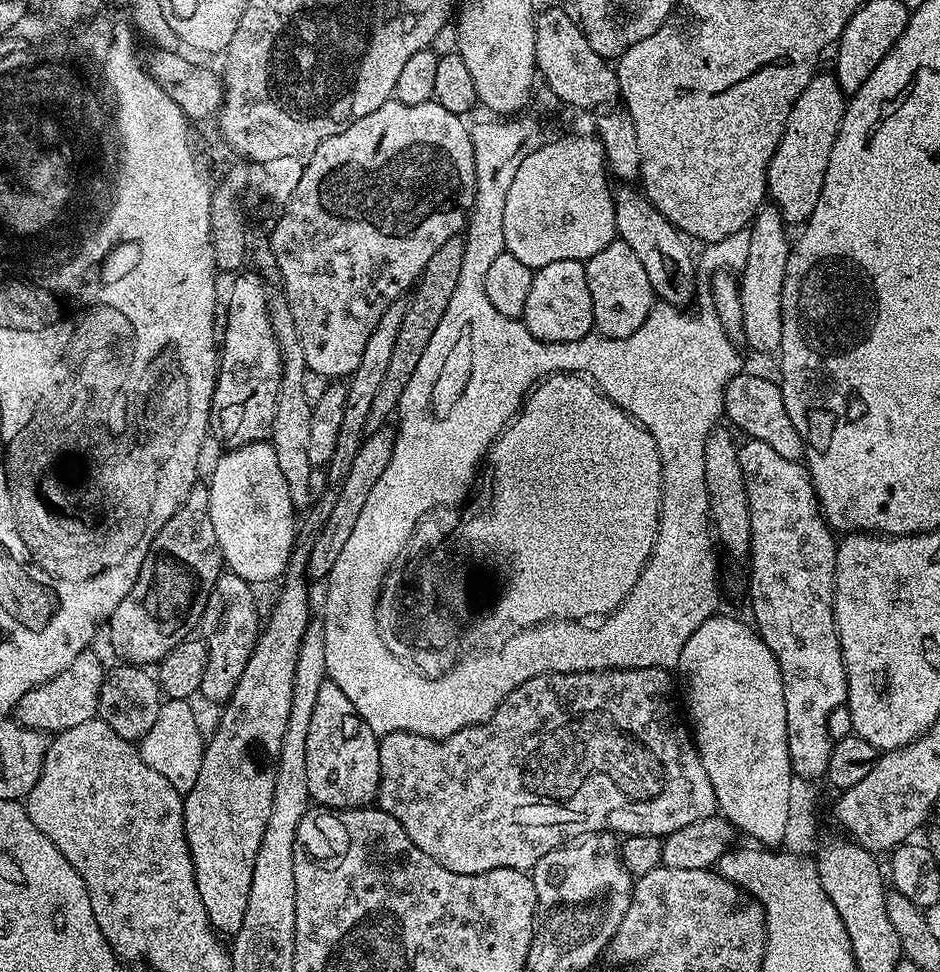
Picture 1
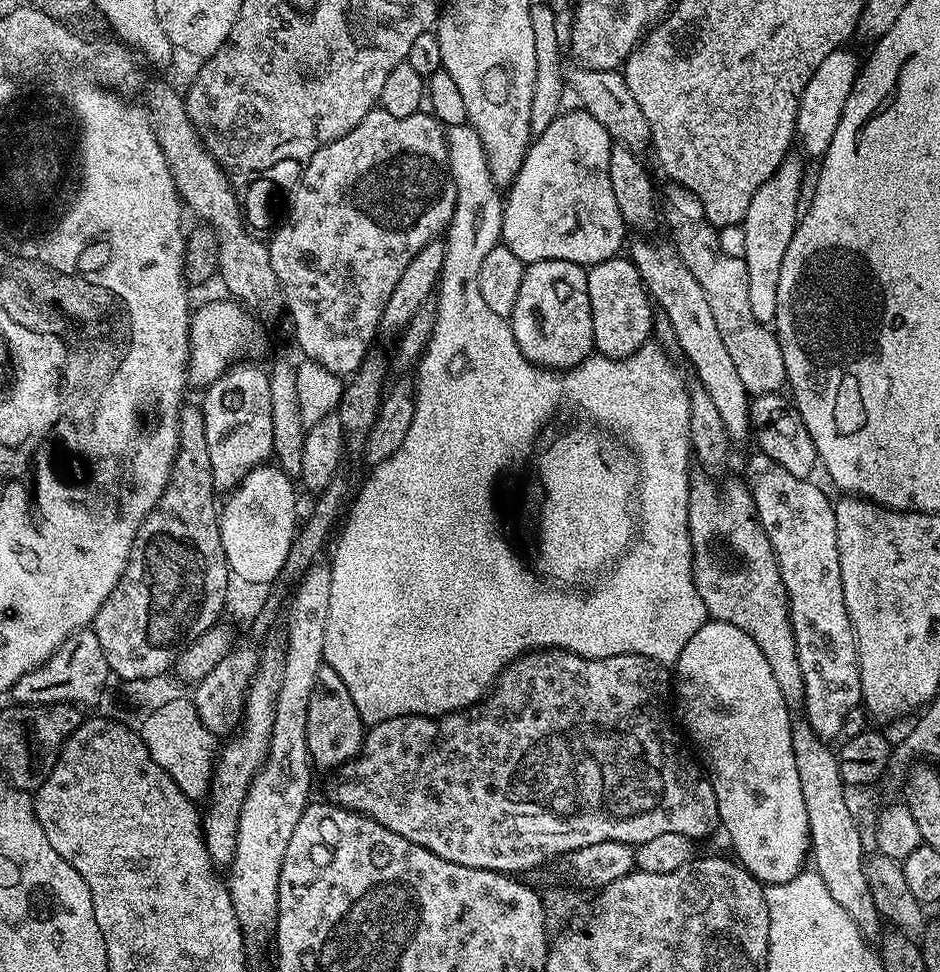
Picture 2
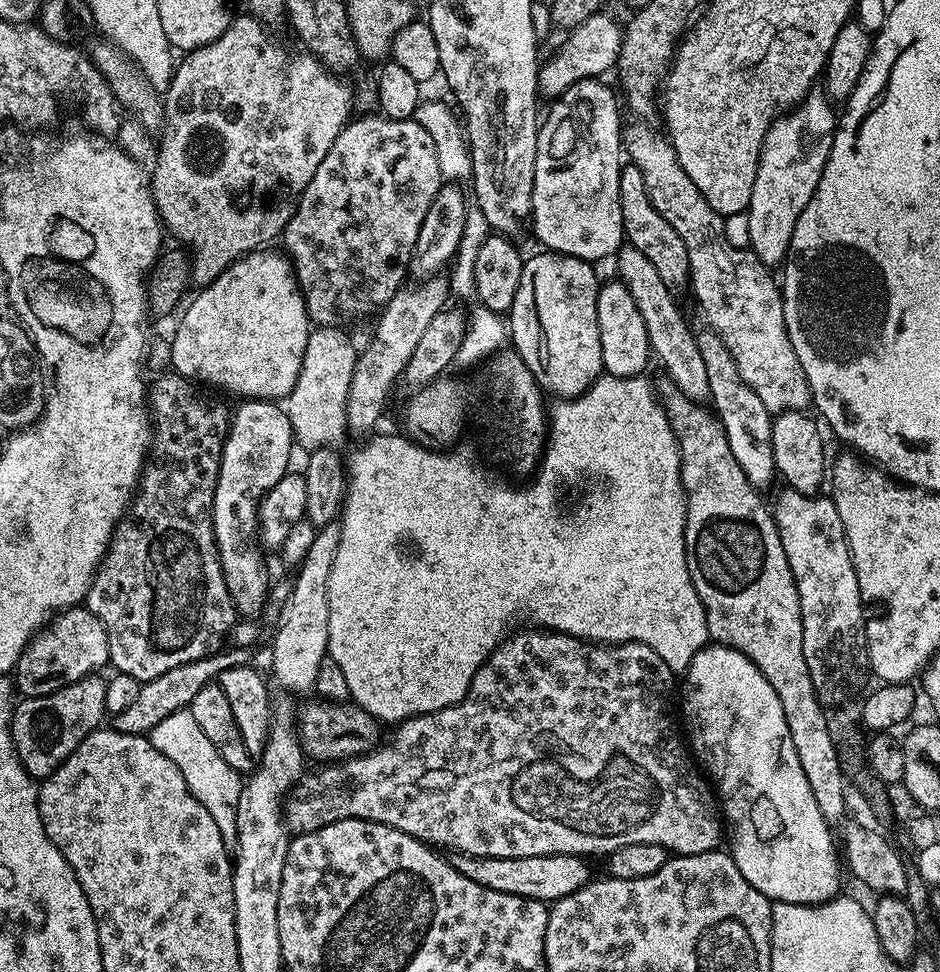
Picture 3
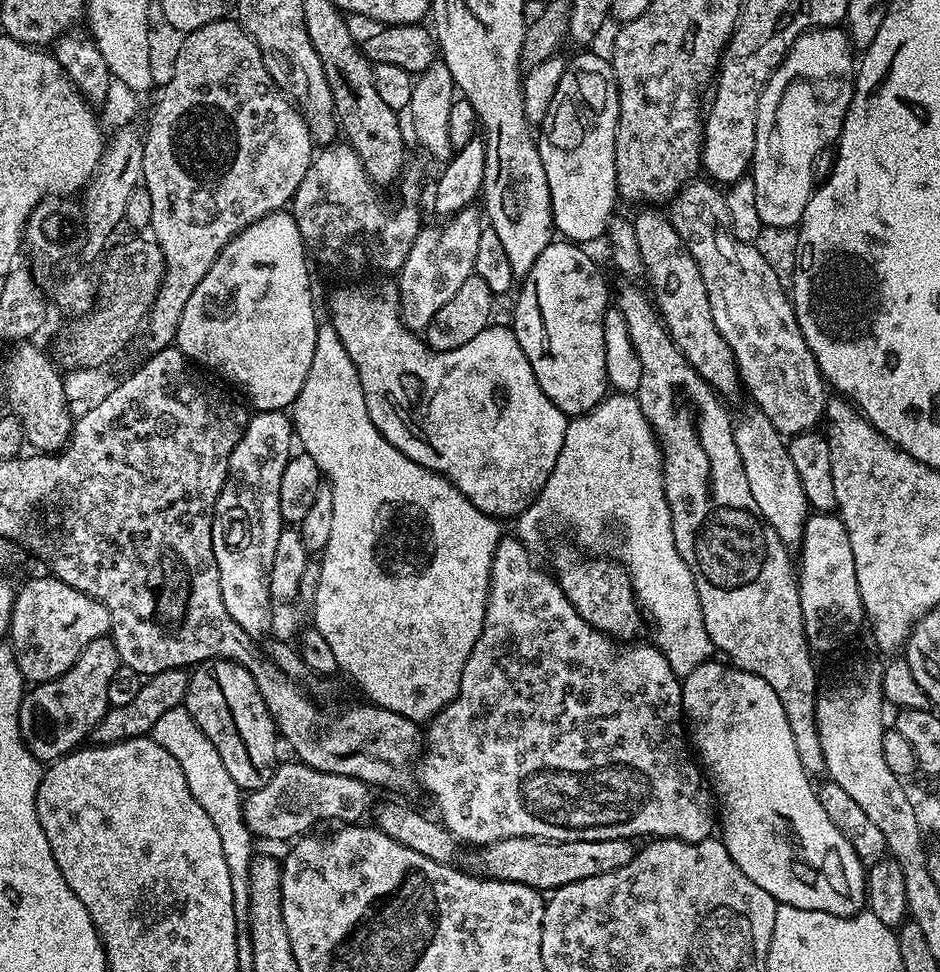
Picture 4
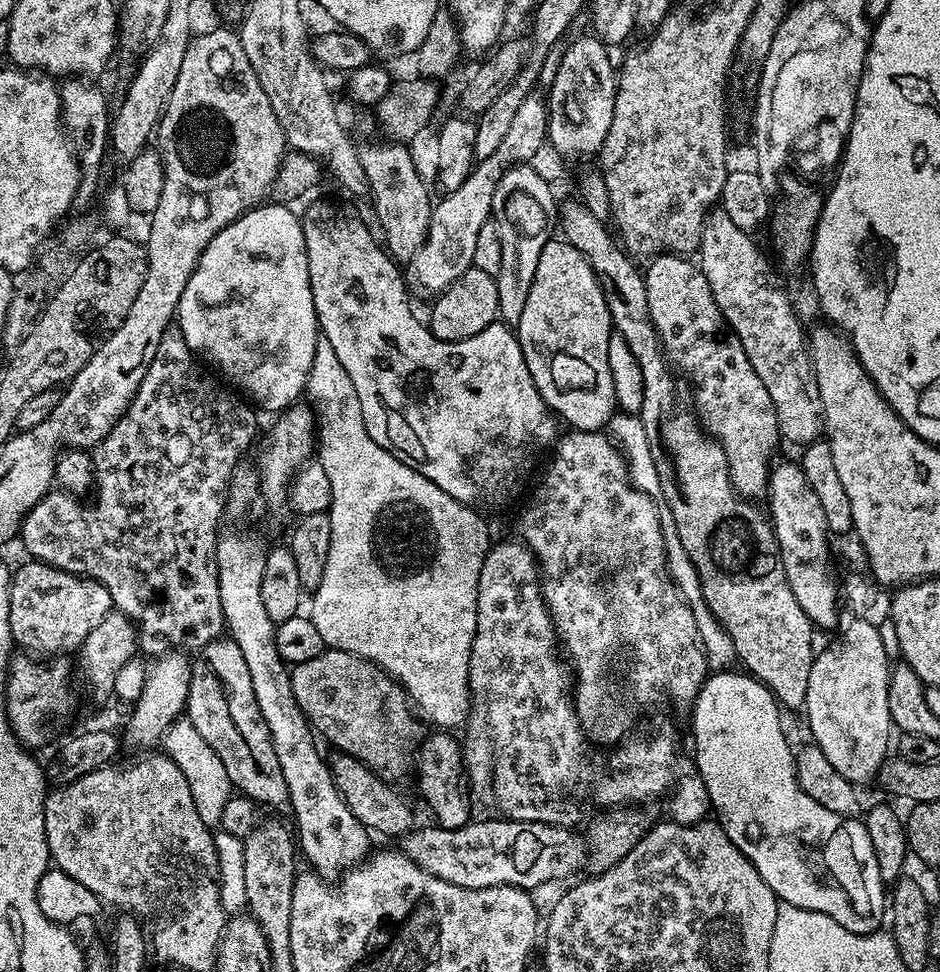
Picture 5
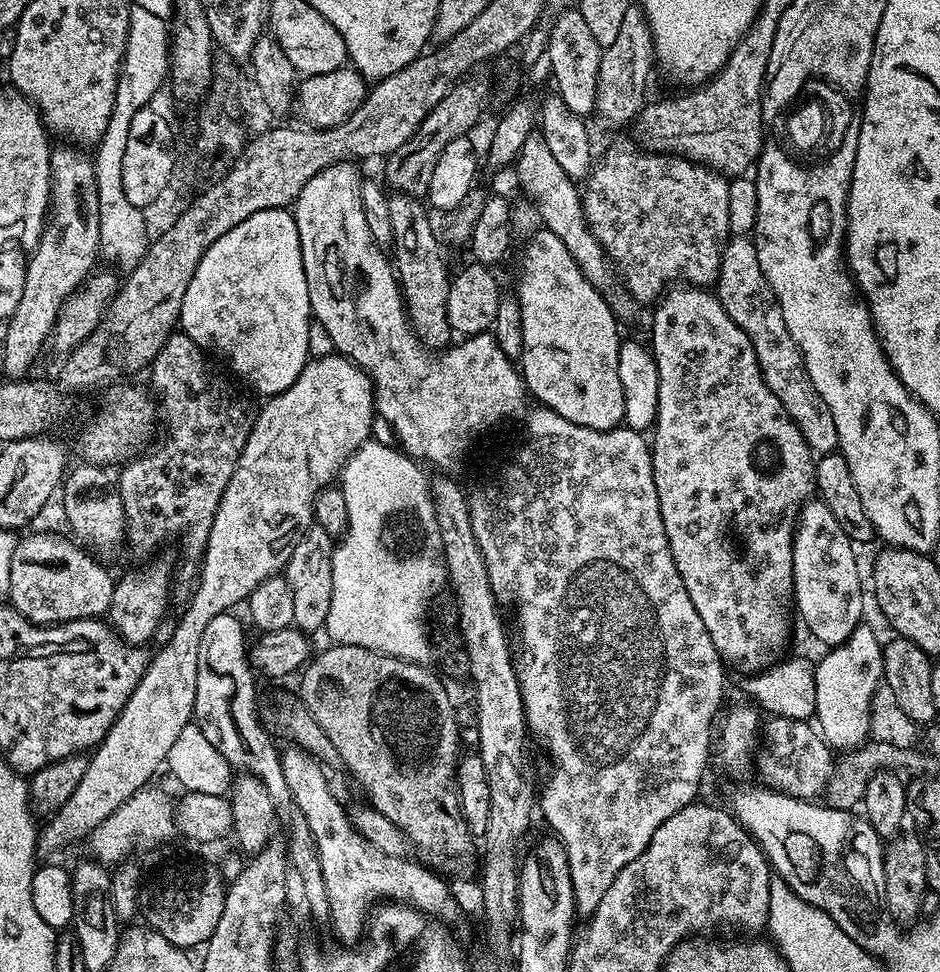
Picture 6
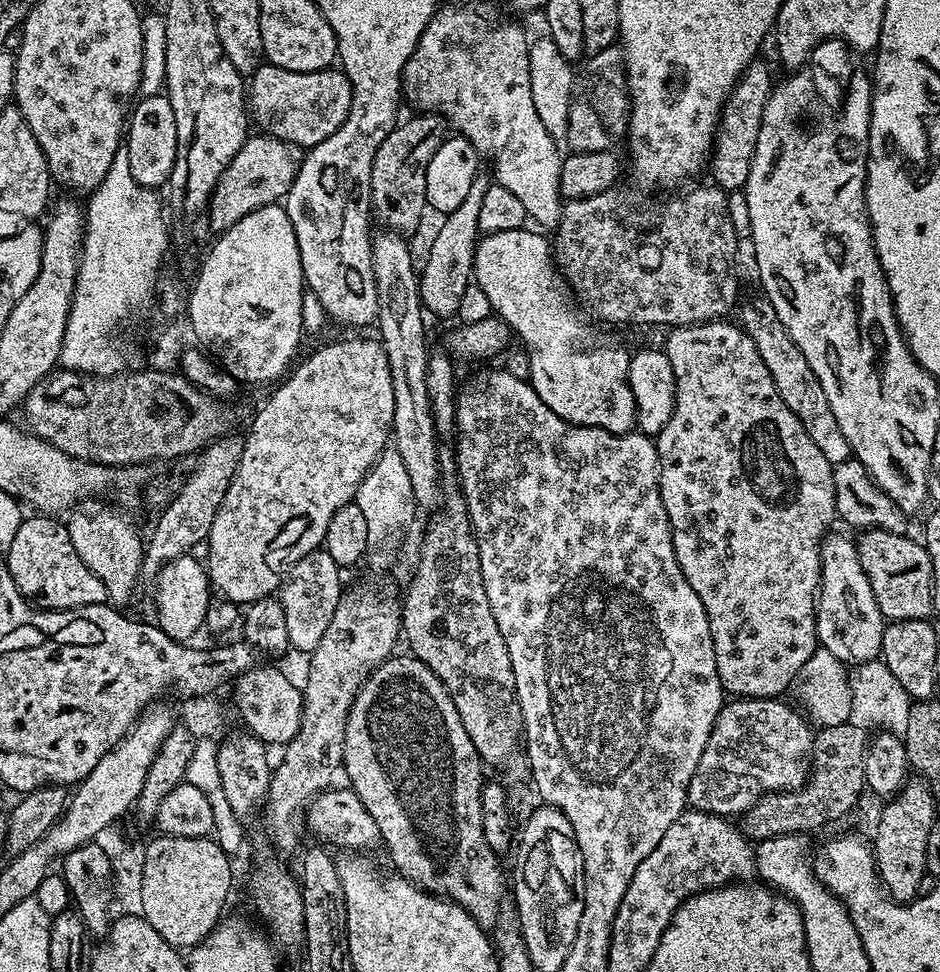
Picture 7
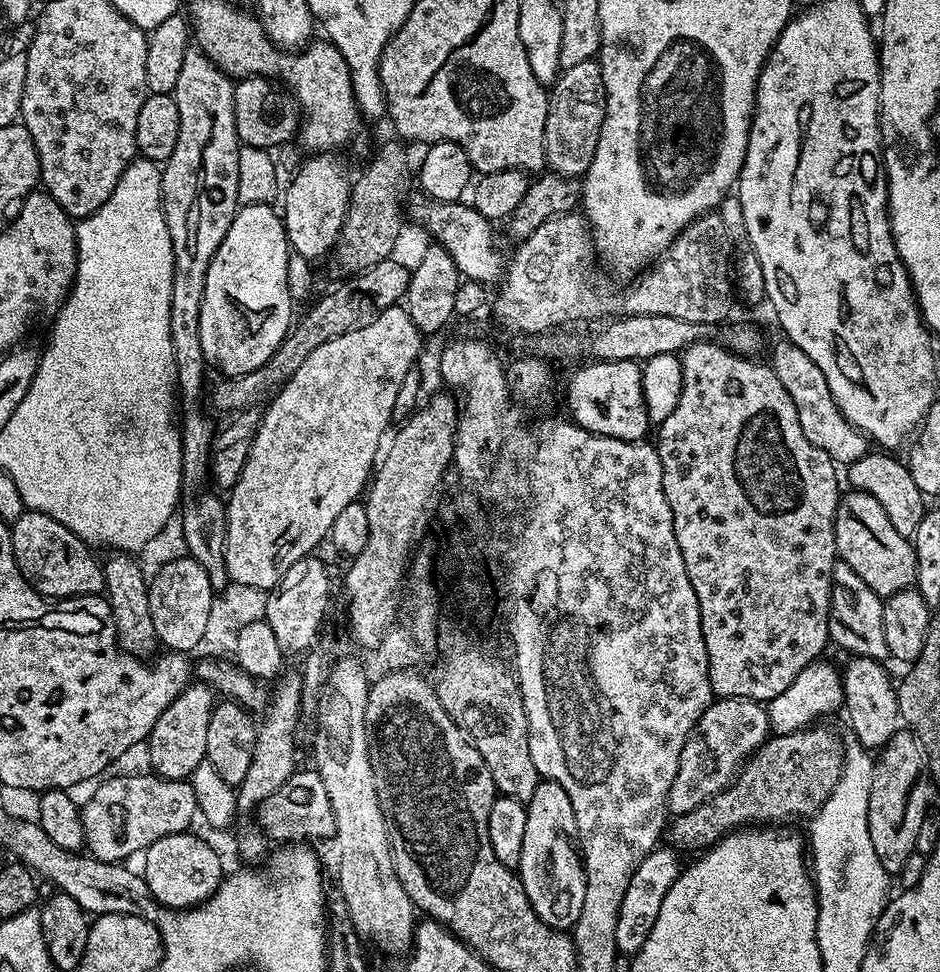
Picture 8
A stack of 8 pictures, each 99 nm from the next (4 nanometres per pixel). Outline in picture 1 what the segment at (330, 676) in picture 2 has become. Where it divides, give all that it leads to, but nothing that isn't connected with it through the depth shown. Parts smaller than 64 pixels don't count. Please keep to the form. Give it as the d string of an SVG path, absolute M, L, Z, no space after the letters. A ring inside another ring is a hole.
M326 679L314 702L310 731L306 734L306 782L309 797L321 808L362 808L377 799L380 790L380 741L378 734L358 714L354 702L342 694L334 681Z

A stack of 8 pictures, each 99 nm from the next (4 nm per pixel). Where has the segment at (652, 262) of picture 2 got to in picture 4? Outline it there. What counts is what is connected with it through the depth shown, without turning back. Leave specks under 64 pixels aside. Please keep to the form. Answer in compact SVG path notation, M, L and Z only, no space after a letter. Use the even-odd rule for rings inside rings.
M752 406L749 409L741 420L735 421L734 442L746 470L746 482L750 482L750 494L754 494L758 510L762 510L766 522L774 526L780 541L789 546L799 545L804 539L804 524L810 515L810 505L802 490L798 470L794 470L794 462L790 462L785 437L781 436L774 422L770 422L759 408Z

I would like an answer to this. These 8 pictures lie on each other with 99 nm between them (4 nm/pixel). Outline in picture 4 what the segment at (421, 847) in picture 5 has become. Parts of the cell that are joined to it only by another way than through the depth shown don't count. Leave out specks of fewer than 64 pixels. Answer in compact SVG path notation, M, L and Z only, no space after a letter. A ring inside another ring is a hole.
M516 838L481 847L476 864L481 873L494 880L509 880L525 884L537 890L555 890L570 882L582 882L582 878L594 878L622 870L635 858L637 845L632 840L595 840L594 842L562 842L526 840ZM484 871L484 872L483 872Z

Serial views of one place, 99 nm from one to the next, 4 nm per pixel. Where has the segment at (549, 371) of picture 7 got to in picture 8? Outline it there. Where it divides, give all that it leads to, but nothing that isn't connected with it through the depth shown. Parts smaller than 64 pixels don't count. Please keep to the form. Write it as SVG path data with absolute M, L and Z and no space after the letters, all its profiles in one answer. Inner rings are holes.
M420 194L414 196L411 197L411 219L423 225L431 239L452 255L461 277L464 280L477 280L485 286L499 285L506 271L506 254L504 258L504 252L496 241L496 232L492 229L495 228L493 221L478 214L478 210L468 202L447 204L441 200L429 200ZM602 360L599 362L588 362L585 368L580 368L568 380L568 408L572 411L571 419L579 424L588 432L593 432L599 436L609 436L610 438L618 438L619 440L644 440L647 437L648 428L650 429L650 421L646 414L646 398L642 394L642 374L640 373L641 365L634 360Z

